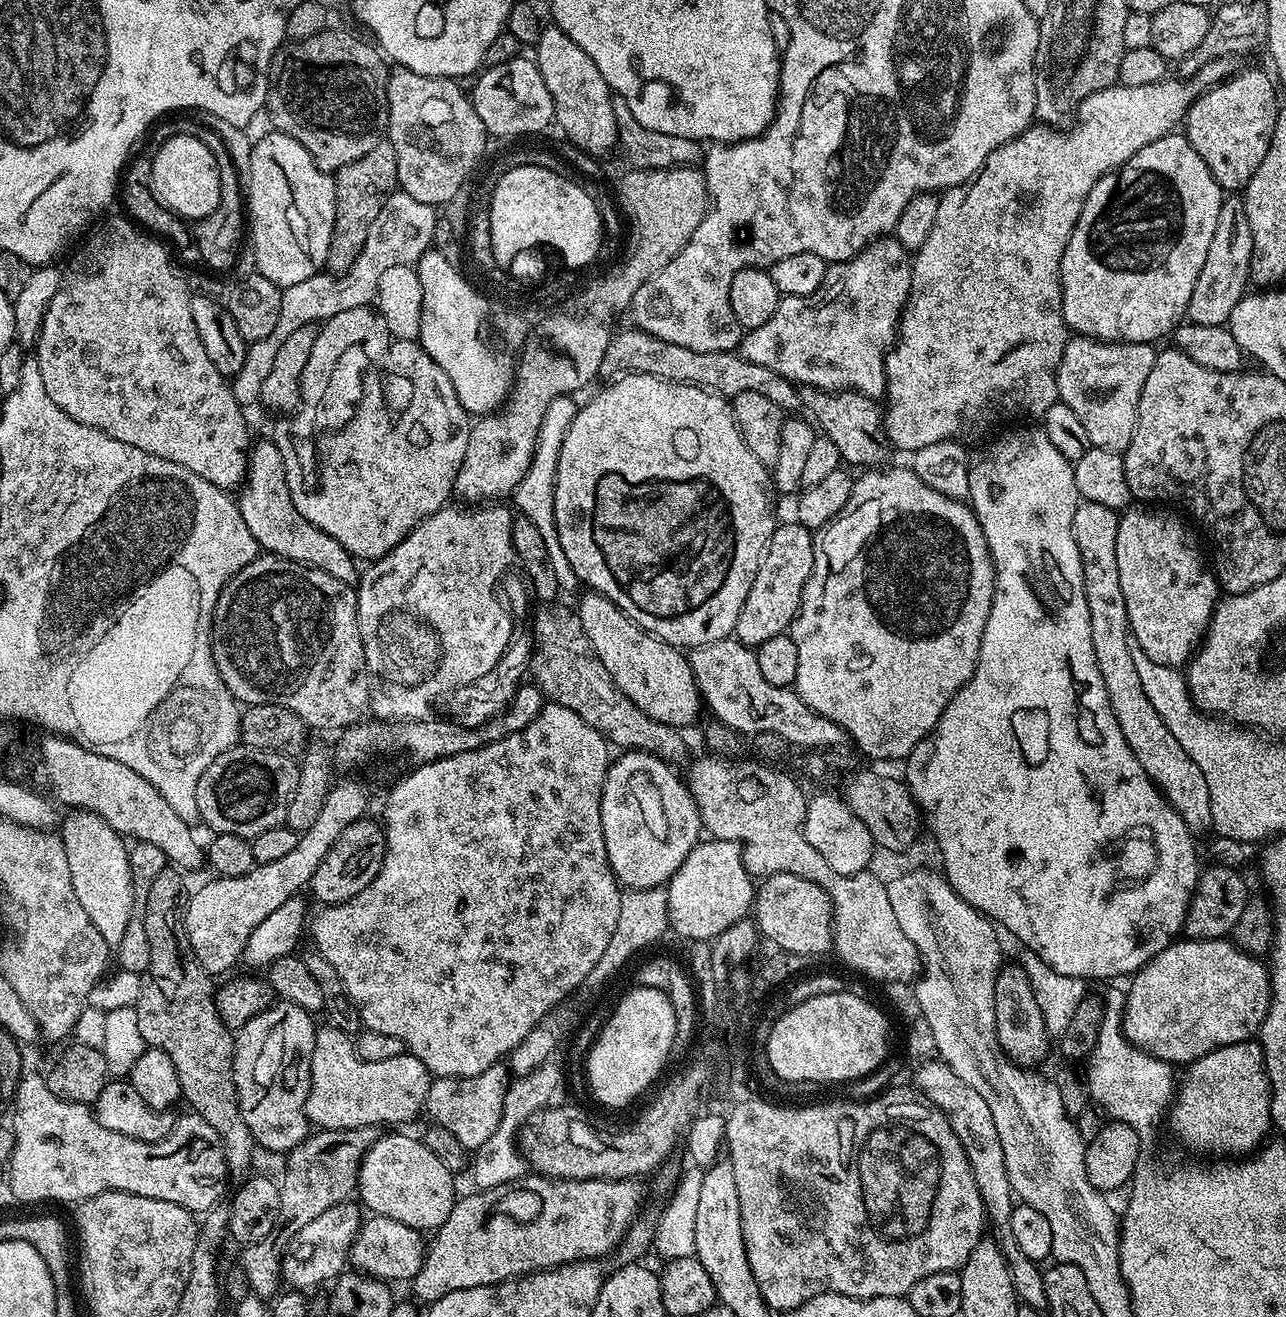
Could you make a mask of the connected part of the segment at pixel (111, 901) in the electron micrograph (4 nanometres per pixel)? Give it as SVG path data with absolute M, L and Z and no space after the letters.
M72 810L63 817L62 827L58 832L64 842L66 862L70 862L70 882L74 882L74 894L82 902L82 910L102 938L110 946L122 942L122 933L130 923L130 914L134 906L134 890L130 878L128 861L129 845L125 837L115 832L98 814L83 810Z

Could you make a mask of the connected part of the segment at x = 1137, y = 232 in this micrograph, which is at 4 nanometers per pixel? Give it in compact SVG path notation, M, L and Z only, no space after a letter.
M1169 134L1142 146L1134 158L1130 158L1120 168L1106 173L1090 190L1086 202L1082 206L1082 214L1070 234L1070 242L1066 242L1066 250L1060 263L1060 285L1062 286L1062 314L1065 325L1075 335L1089 336L1092 340L1107 340L1109 344L1152 344L1172 334L1187 317L1190 306L1190 294L1194 294L1194 282L1198 282L1198 274L1202 270L1202 262L1206 262L1206 250L1210 250L1210 242L1214 238L1214 226L1218 226L1218 210L1222 210L1226 199L1225 189L1210 174L1206 162L1194 150L1187 135Z

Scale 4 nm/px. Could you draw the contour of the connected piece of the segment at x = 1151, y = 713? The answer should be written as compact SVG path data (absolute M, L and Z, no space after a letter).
M1086 500L1077 504L1074 510L1072 533L1082 562L1082 582L1086 590L1086 606L1090 610L1090 642L1094 642L1096 665L1102 674L1102 682L1106 682L1106 694L1110 698L1114 718L1118 718L1118 726L1130 750L1134 750L1134 758L1142 762L1142 770L1146 770L1188 829L1193 834L1208 834L1212 832L1212 815L1206 778L1202 778L1198 762L1182 750L1178 738L1166 730L1166 722L1162 722L1158 710L1154 710L1150 698L1146 698L1146 690L1142 690L1138 669L1130 655L1126 598L1122 598L1122 581L1118 579L1119 525L1117 509L1098 506L1098 502Z

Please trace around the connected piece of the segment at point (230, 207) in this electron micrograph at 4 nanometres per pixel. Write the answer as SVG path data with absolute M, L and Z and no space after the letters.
M196 122L186 128L187 135L198 138L214 154L214 162L218 162L218 182L220 183L220 197L218 206L214 206L214 214L195 221L191 225L192 243L195 255L200 255L200 260L208 268L216 272L224 272L236 264L240 256L240 243L246 240L246 196L242 191L242 176L236 171L234 162L218 134L207 128L203 122Z

